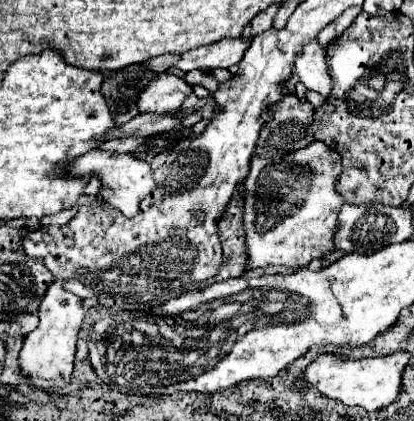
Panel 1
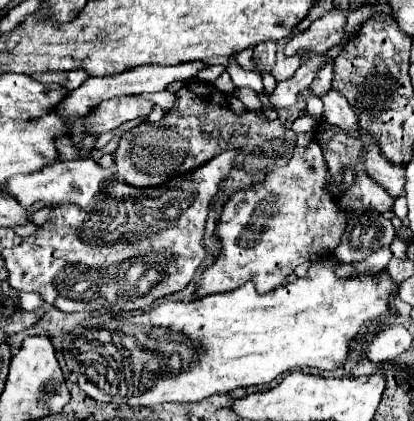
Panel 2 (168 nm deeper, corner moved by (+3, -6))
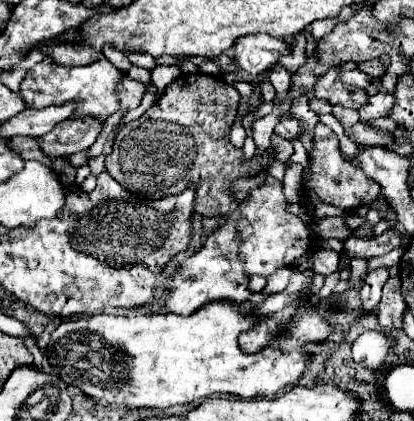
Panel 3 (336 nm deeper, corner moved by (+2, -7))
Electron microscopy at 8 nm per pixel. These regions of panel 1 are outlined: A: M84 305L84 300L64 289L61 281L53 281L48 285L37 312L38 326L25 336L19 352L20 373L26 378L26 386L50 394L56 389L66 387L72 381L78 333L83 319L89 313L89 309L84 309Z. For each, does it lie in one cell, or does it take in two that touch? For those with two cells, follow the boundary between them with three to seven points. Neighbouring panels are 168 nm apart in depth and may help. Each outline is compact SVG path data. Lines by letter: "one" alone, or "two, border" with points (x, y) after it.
A: one

